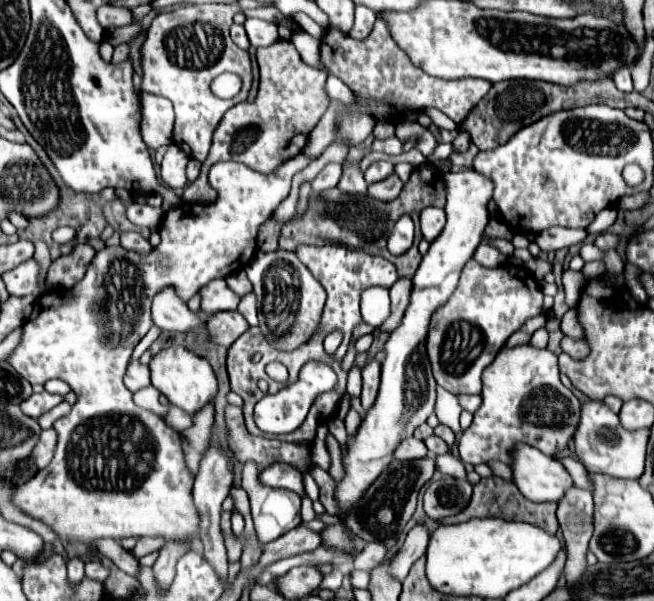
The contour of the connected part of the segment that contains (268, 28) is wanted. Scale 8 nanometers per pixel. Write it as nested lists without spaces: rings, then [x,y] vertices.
[[[248,18],[244,28],[246,28],[246,34],[248,34],[250,44],[254,48],[270,46],[278,40],[278,26],[272,24],[272,22],[266,22],[266,20],[260,20],[260,18]]]

